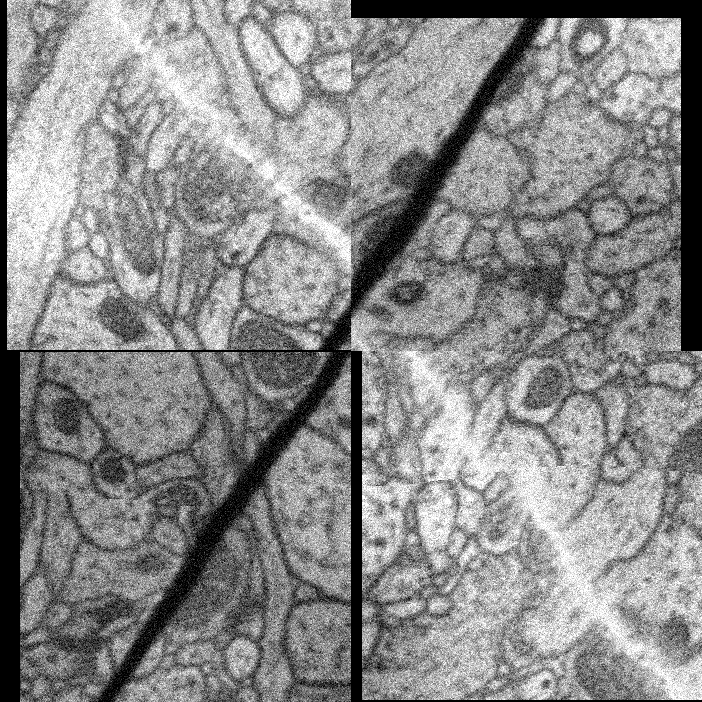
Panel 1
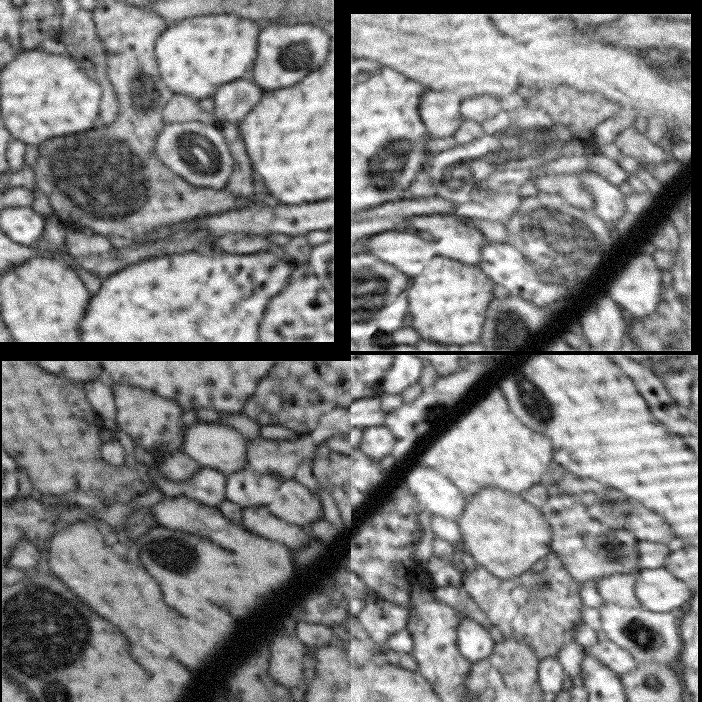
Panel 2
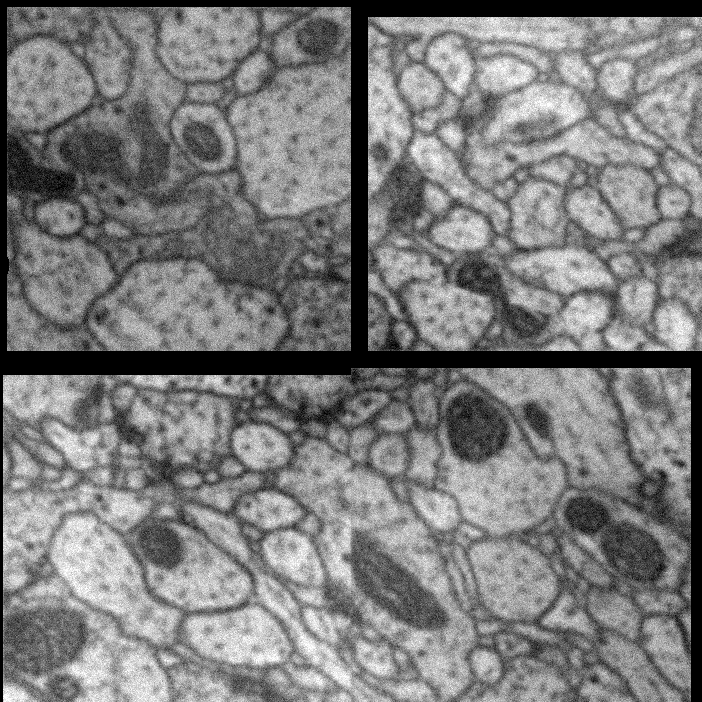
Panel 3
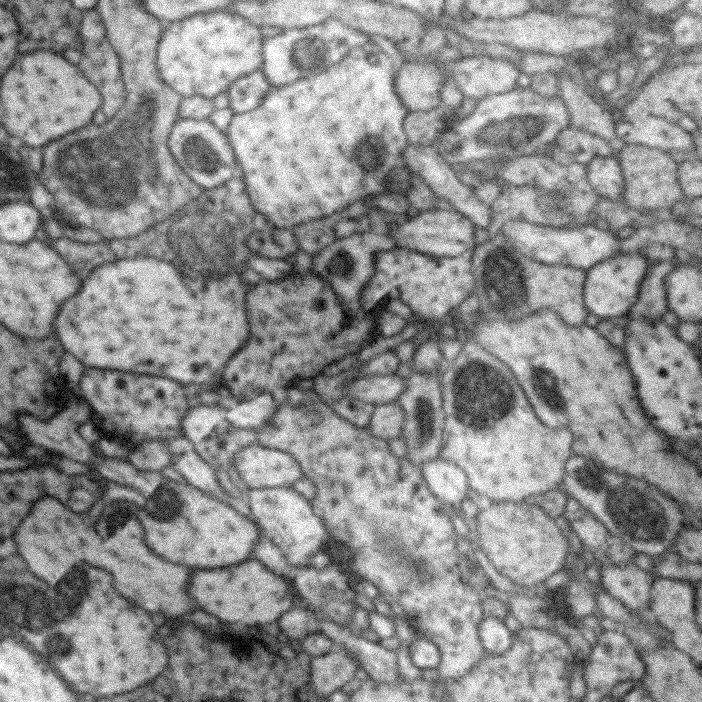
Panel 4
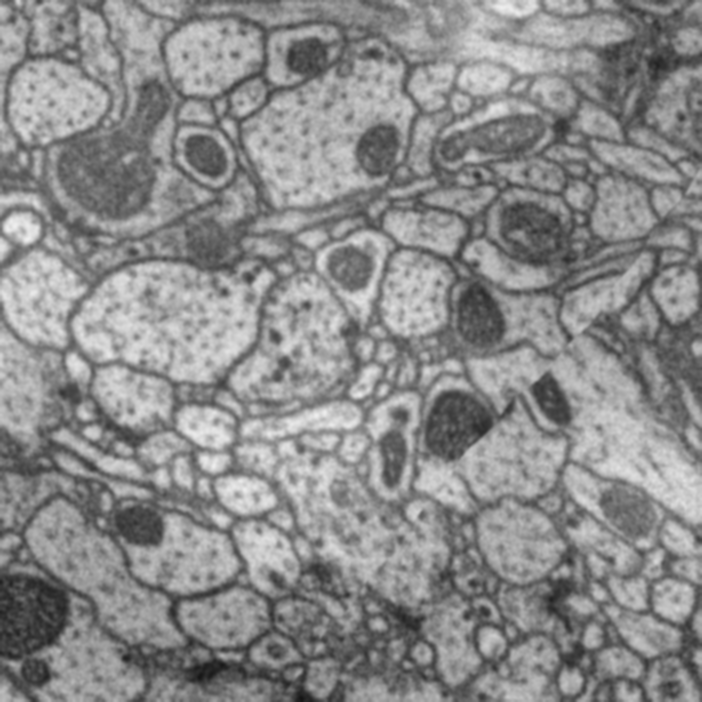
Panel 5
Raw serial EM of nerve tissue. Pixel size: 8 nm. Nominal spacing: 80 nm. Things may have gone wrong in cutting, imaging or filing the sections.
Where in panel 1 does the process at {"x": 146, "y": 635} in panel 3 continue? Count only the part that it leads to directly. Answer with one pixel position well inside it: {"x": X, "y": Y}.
{"x": 615, "y": 526}

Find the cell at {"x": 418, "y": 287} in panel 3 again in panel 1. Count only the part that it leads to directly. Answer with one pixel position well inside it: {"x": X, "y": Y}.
{"x": 290, "y": 283}

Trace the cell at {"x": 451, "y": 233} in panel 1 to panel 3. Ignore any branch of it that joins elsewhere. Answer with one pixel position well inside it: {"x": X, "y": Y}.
{"x": 440, "y": 511}

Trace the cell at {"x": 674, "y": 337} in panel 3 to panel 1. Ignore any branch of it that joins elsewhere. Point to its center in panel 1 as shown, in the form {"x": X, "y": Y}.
{"x": 296, "y": 36}

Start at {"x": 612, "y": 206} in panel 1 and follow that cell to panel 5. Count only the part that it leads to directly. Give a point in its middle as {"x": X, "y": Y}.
{"x": 490, "y": 641}

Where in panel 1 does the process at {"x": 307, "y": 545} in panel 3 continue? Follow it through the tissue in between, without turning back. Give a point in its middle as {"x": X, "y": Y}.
{"x": 533, "y": 396}

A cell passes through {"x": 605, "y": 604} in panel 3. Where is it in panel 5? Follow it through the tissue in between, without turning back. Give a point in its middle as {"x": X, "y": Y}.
{"x": 632, "y": 593}

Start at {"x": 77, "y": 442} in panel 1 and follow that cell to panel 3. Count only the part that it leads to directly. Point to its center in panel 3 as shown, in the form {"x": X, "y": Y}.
{"x": 321, "y": 35}

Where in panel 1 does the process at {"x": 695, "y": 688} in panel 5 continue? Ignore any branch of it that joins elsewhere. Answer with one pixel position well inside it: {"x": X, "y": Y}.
{"x": 657, "y": 50}

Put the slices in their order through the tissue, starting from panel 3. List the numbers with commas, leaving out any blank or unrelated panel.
3, 4, 5, 2, 1

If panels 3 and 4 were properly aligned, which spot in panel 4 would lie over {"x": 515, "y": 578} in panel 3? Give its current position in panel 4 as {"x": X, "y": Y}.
{"x": 521, "y": 543}

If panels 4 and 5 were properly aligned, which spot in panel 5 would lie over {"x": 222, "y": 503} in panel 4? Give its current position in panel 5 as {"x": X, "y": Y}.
{"x": 196, "y": 529}

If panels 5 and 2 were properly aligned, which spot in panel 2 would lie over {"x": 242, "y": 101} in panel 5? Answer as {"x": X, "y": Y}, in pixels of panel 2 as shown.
{"x": 237, "y": 98}

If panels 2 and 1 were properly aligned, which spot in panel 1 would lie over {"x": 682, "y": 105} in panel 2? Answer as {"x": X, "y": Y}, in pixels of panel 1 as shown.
{"x": 83, "y": 48}

